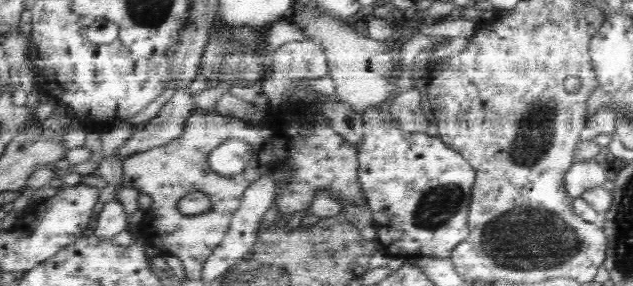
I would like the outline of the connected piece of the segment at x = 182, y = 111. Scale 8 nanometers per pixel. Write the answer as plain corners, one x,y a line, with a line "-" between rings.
187,87
180,88
161,107
157,116
136,126
131,137
115,150
116,156
126,159
175,140
184,128
184,121
195,109
197,107

